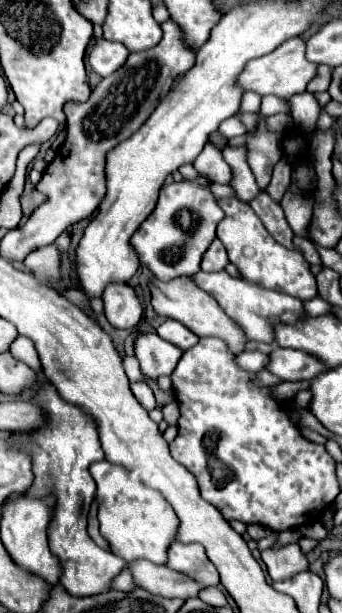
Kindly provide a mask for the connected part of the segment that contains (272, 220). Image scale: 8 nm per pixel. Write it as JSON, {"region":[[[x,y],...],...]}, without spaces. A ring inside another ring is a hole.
{"region":[[[261,192],[253,202],[251,208],[255,210],[255,214],[261,218],[263,226],[267,228],[267,232],[285,248],[289,250],[297,250],[293,246],[293,232],[283,216],[283,210],[277,202],[273,202],[265,192]]]}

